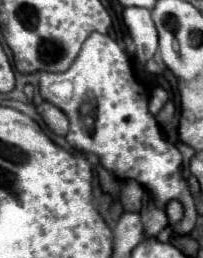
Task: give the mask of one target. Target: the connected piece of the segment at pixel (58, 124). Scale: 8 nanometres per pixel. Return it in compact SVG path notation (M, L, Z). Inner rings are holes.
M41 102L37 106L37 112L43 116L43 120L47 122L47 126L55 132L55 134L61 134L65 136L67 130L69 130L69 118L63 110L59 110L57 106L49 104L49 102Z

